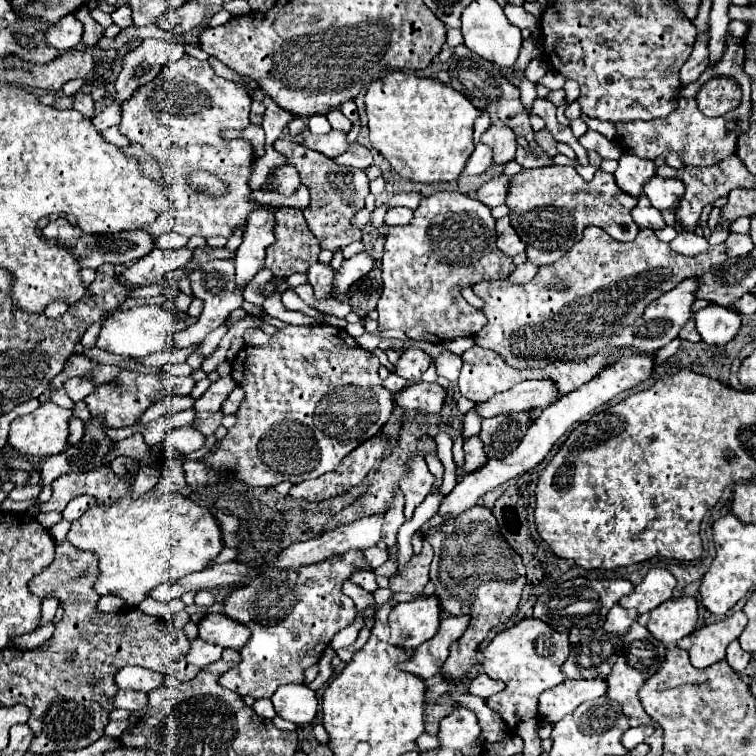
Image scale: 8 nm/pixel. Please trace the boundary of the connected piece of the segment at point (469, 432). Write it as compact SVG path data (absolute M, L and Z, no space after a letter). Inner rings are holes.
M478 407L470 409L470 411L464 415L464 439L472 437L472 435L478 435L480 423L482 423L482 417L478 417Z

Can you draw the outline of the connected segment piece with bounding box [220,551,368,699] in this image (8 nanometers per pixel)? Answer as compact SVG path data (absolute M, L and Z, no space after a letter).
M346 551L344 555L336 555L326 561L300 567L298 571L268 571L264 577L252 581L250 585L232 591L224 601L224 613L232 619L242 621L246 627L250 627L252 635L248 643L240 649L242 663L226 671L220 683L228 687L230 691L236 691L242 697L250 695L254 699L270 699L280 685L302 683L304 669L316 665L324 649L330 645L332 637L340 629L348 627L356 617L354 601L342 595L340 587L342 587L342 581L350 577L350 569L360 569L360 567L368 569L362 551Z

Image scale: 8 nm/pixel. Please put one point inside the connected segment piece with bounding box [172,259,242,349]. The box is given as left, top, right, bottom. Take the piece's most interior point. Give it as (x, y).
(213, 282)

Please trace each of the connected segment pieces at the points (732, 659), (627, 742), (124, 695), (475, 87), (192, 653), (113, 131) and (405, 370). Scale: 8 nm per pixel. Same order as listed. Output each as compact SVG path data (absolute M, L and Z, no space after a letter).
M732 641L732 643L728 645L728 649L726 649L726 661L728 661L728 665L730 665L736 673L740 673L740 671L746 669L746 665L748 665L748 661L750 661L750 653L742 651L742 647L738 645L738 641Z
M650 725L632 727L632 729L628 729L628 731L622 735L622 745L630 751L630 749L634 749L638 743L642 743L652 731L654 731L654 727L650 727Z
M118 691L114 697L114 707L116 709L128 709L136 711L146 705L146 695L140 691Z
M458 45L454 47L454 55L450 57L448 61L448 73L450 73L450 85L462 93L466 99L470 99L470 103L478 109L486 109L492 117L492 121L500 119L504 125L508 125L516 135L524 135L528 139L528 143L532 145L532 149L536 151L538 157L530 155L528 151L524 151L522 147L518 147L516 151L516 161L526 167L526 169L534 169L534 167L546 167L552 163L552 157L548 157L546 153L542 153L534 141L534 131L530 127L530 121L528 121L528 113L526 109L520 105L520 91L500 73L498 67L494 67L492 63L488 63L486 59L482 59L480 55L474 55L474 51L470 51L468 47L464 45Z
M196 637L190 645L190 651L186 655L186 659L192 663L192 665L198 665L198 667L206 667L214 661L218 661L222 655L222 647L218 645L210 645L206 641L202 641L200 637Z
M110 127L102 133L110 143L114 143L114 145L120 145L120 147L128 147L130 145L130 141L118 131L118 127Z
M410 347L410 349L402 351L400 361L396 365L396 373L412 383L418 383L420 375L428 369L428 365L430 365L430 355L422 349Z

